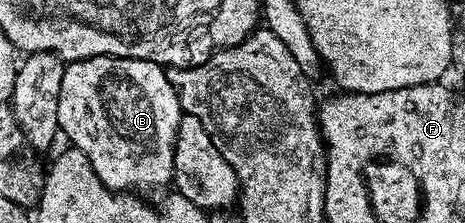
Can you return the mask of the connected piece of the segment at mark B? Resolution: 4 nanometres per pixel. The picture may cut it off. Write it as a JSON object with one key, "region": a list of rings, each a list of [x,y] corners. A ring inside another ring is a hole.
{"region":[[[95,56],[89,60],[74,60],[65,67],[62,74],[62,90],[58,94],[58,122],[60,131],[66,137],[69,136],[71,147],[82,150],[86,158],[90,158],[90,164],[94,166],[94,172],[98,174],[100,181],[107,188],[121,194],[145,194],[151,188],[164,188],[168,183],[173,183],[176,167],[174,166],[174,150],[176,149],[176,139],[180,129],[180,117],[182,109],[180,99],[174,90],[169,73],[163,67],[149,60],[135,60],[125,56]]]}

